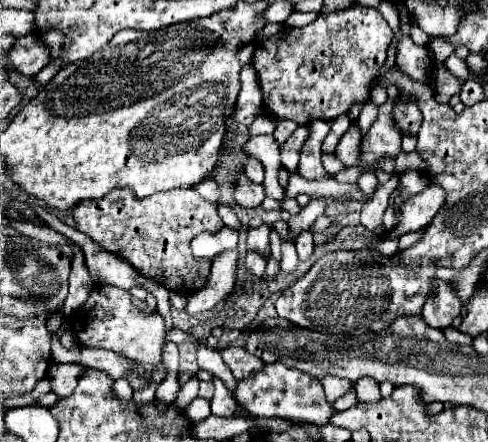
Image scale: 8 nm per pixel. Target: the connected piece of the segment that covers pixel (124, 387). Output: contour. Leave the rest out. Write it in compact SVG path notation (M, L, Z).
M116 379L114 381L114 395L118 395L118 403L126 407L126 403L132 403L132 387L126 379Z

